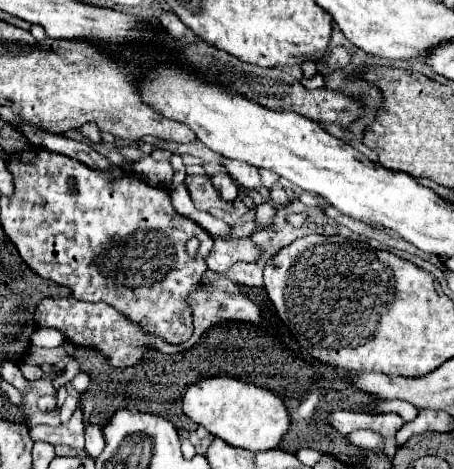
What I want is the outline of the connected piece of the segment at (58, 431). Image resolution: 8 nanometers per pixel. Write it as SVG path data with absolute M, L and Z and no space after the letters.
M76 409L72 419L66 425L60 425L56 429L50 429L46 425L34 425L30 427L30 439L44 441L50 445L68 445L78 451L84 449L84 423L82 423L82 411Z

